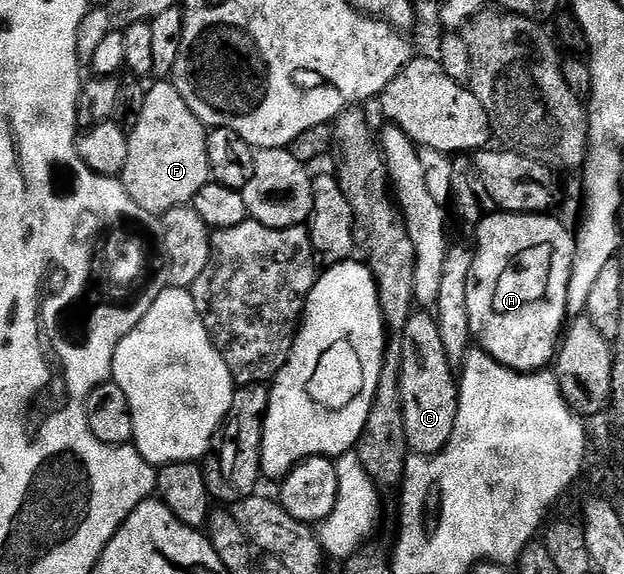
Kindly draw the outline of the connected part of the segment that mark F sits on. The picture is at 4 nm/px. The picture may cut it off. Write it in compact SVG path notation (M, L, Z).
M159 80L156 86L146 87L147 95L139 117L134 119L127 139L129 157L121 181L125 192L133 196L133 204L145 208L145 212L161 216L178 206L194 203L197 192L212 181L207 151L208 127L203 125L185 104L181 92L177 92L174 81Z

